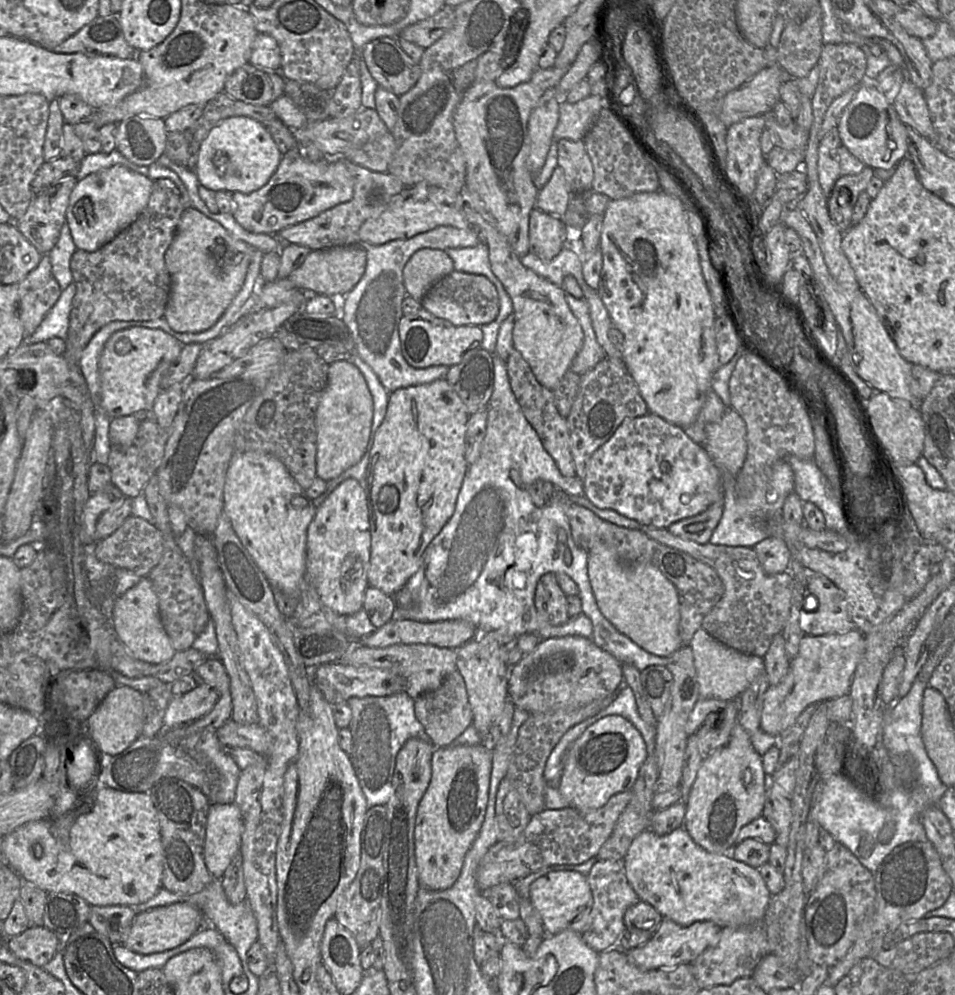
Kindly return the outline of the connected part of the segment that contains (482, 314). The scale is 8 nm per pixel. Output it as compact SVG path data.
M452 271L436 282L421 301L424 309L455 326L482 326L491 323L499 313L496 287L485 276Z

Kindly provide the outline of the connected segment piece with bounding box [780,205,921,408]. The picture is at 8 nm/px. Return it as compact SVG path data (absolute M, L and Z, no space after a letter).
M793 205L787 207L780 221L786 227L794 229L802 241L803 253L822 287L825 300L845 338L854 371L861 379L879 391L893 398L905 399L920 408L919 386L912 377L912 364L900 355L895 342L867 296L861 289L848 290L831 276L816 233L806 216L798 208Z

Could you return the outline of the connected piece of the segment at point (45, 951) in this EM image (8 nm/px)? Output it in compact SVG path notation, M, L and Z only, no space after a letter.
M30 926L21 934L7 938L7 946L21 960L43 967L60 950L62 938L41 926Z

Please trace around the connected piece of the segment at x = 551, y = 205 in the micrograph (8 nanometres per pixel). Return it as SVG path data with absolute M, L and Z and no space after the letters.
M557 167L548 183L538 192L535 208L562 219L571 196L564 172Z

